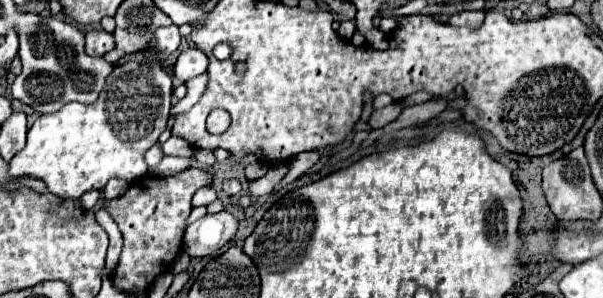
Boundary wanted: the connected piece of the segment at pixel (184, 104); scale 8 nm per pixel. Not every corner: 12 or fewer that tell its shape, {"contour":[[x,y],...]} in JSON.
{"contour":[[206,72],[186,83],[186,96],[170,114],[187,112],[201,98],[207,83]]}

